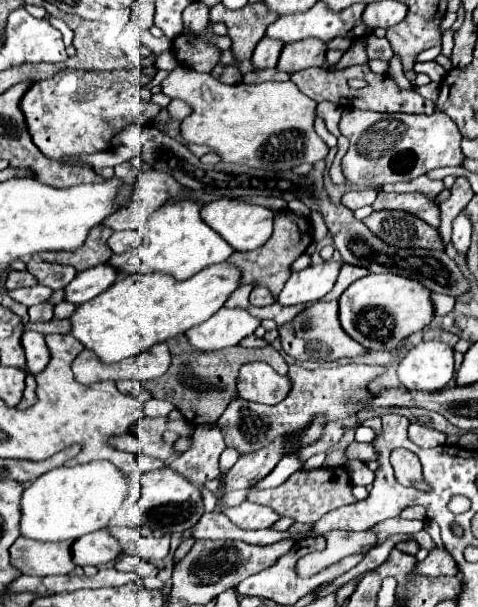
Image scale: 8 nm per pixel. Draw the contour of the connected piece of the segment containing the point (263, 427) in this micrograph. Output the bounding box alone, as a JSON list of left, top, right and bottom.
[217,361,383,454]

